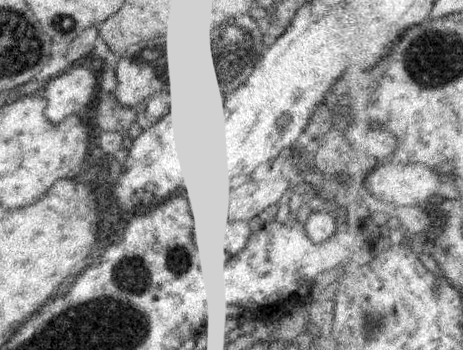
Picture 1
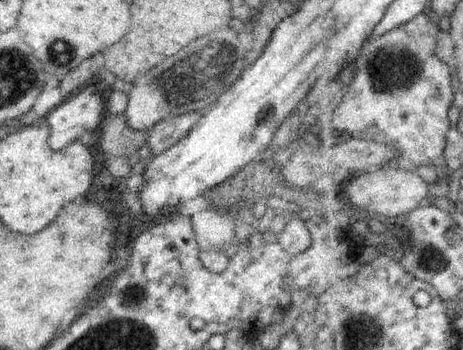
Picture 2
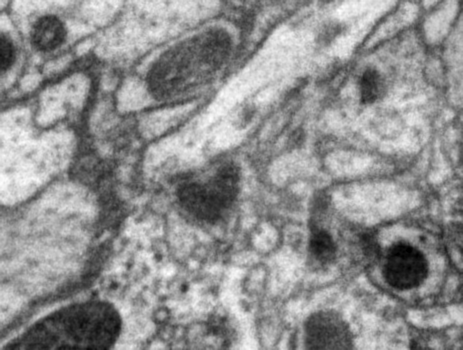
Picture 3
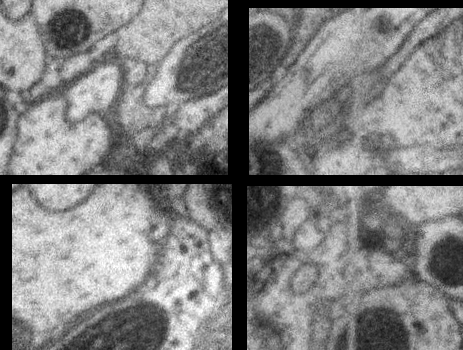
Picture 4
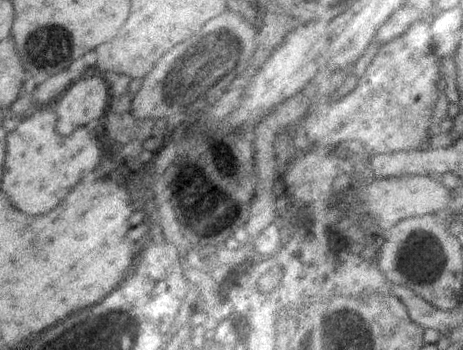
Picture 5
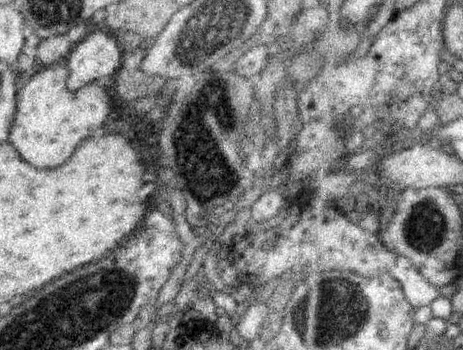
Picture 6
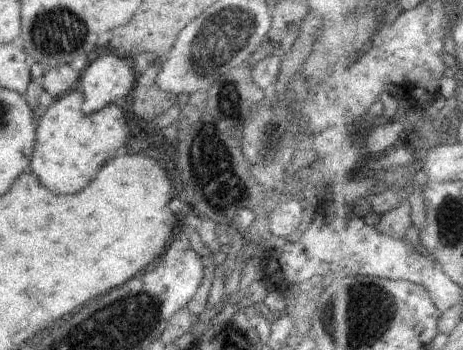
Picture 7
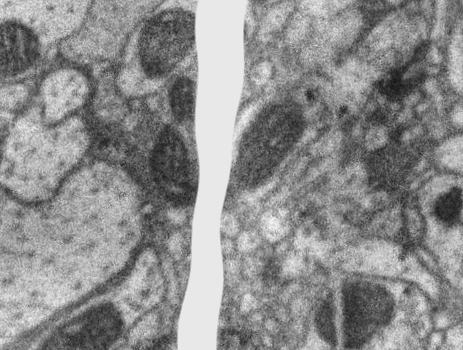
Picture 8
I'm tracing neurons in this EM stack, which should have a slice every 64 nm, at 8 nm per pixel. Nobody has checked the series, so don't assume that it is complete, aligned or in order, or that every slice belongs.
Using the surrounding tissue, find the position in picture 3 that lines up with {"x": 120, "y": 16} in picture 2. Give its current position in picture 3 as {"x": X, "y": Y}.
{"x": 115, "y": 3}

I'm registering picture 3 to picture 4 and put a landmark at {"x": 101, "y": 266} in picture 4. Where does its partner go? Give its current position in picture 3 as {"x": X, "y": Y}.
{"x": 56, "y": 262}

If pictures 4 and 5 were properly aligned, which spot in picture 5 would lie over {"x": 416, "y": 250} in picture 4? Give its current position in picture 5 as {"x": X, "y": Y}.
{"x": 381, "y": 254}

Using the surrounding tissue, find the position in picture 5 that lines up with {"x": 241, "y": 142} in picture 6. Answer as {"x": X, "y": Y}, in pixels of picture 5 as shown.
{"x": 237, "y": 176}

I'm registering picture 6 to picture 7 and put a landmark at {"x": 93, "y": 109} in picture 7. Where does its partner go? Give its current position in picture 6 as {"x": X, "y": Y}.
{"x": 81, "y": 84}

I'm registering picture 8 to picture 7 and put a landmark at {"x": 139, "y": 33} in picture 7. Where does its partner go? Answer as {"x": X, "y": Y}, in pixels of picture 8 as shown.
{"x": 89, "y": 43}

